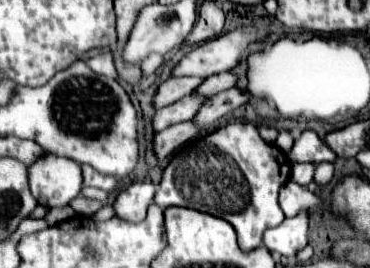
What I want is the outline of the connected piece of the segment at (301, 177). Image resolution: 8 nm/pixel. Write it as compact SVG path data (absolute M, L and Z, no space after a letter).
M292 164L292 174L290 178L300 184L300 186L308 186L314 178L314 164Z

